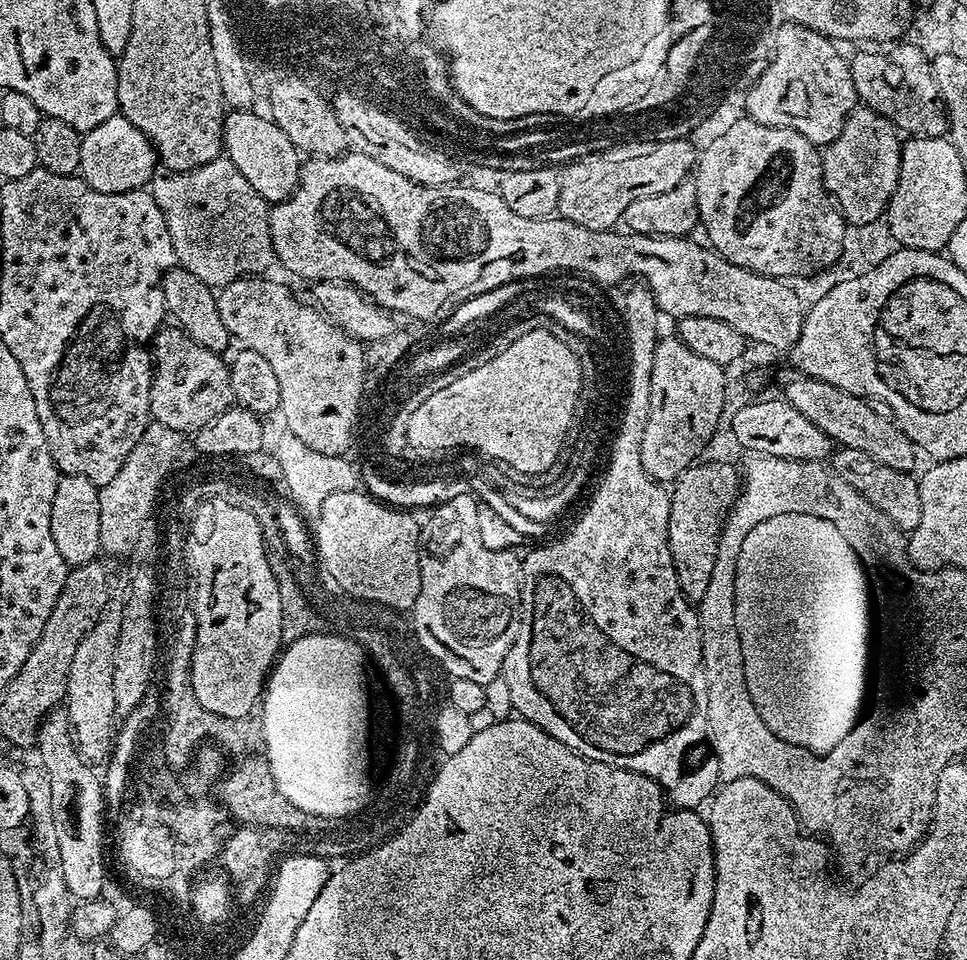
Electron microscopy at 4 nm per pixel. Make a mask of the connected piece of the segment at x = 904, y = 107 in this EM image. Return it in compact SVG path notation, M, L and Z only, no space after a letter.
M913 42L904 43L893 43L889 52L860 52L851 57L854 90L859 103L871 112L882 114L909 137L944 136L948 131L948 113L930 56Z

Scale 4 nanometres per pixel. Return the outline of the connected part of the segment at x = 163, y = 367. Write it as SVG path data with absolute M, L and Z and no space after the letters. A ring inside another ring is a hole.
M179 326L161 327L154 341L154 371L150 390L152 420L181 434L199 433L233 407L234 397L225 357L198 346Z

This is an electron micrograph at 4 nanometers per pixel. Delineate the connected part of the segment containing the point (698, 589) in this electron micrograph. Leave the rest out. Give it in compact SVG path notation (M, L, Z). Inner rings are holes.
M712 460L709 464L700 463L691 464L681 476L676 477L670 488L670 558L674 558L674 574L678 574L678 586L682 594L693 602L699 602L702 594L706 594L710 573L714 571L714 558L718 554L720 531L742 491L742 476L736 473L734 465L723 464L720 460Z

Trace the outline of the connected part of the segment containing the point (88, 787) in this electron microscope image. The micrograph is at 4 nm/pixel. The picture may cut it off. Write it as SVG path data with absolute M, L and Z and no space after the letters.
M53 710L44 717L36 732L35 751L40 751L38 764L46 768L50 777L51 809L53 811L54 833L57 839L54 852L60 855L58 874L66 882L69 897L81 900L95 900L104 888L104 834L106 838L106 813L104 786L97 769L80 757L76 750L76 740L72 737L72 727L67 711Z

